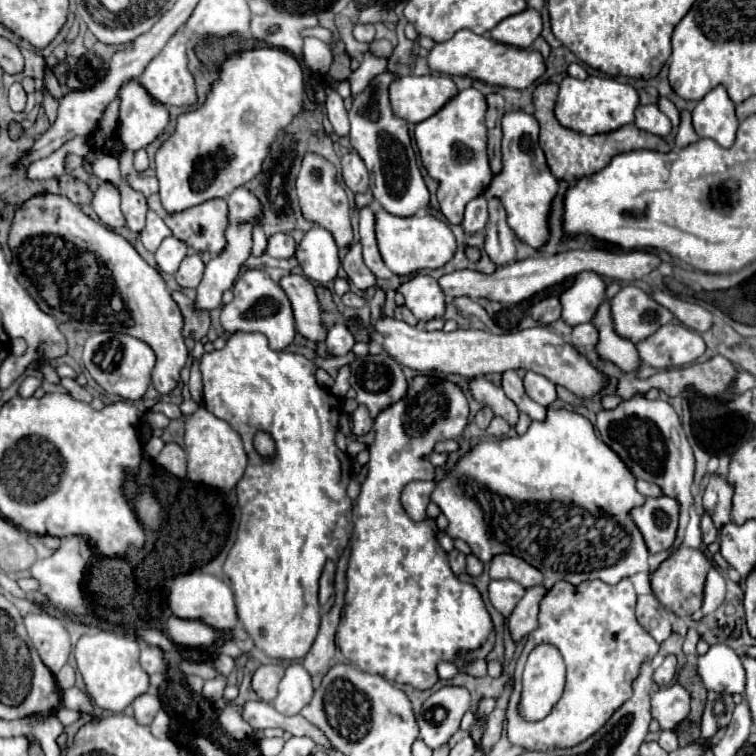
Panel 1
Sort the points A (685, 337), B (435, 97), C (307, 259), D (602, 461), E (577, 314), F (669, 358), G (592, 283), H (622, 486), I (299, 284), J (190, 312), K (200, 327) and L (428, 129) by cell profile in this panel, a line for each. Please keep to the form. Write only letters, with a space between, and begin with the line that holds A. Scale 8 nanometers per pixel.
A F
B
C
D H
E G
I
J K
L

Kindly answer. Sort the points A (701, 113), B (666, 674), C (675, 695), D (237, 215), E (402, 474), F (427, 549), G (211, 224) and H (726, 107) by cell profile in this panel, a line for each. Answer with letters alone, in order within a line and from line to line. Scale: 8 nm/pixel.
A H
B
C
D
E F
G

